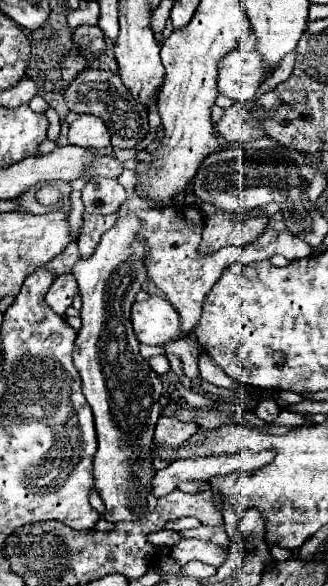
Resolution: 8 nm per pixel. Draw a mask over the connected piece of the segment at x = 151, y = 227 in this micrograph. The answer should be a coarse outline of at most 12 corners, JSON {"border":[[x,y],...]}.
{"border":[[194,206],[136,212],[148,278],[168,296],[188,336],[220,274],[236,262],[310,244],[266,230],[248,248],[200,256]]}

